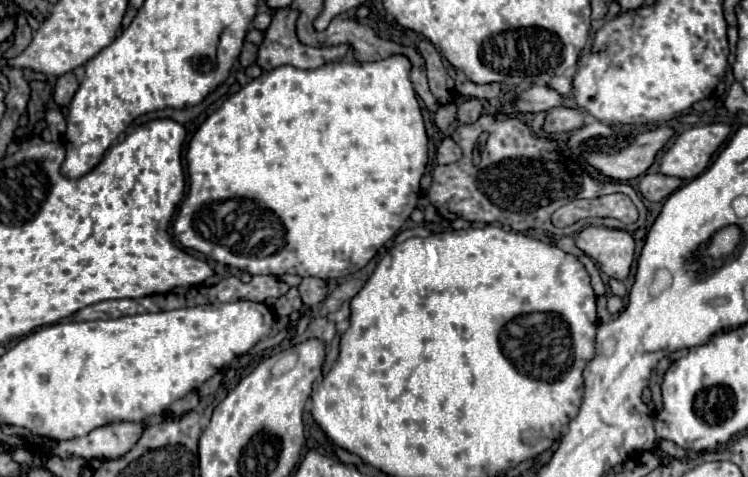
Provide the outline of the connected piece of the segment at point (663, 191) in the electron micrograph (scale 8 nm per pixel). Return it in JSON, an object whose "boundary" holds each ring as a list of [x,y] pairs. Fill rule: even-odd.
{"boundary":[[[646,174],[638,186],[640,194],[650,202],[660,202],[678,188],[680,188],[680,180],[672,176],[664,176],[664,174]]]}

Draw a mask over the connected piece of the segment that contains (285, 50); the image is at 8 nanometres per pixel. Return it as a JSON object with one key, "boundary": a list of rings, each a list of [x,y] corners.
{"boundary":[[[280,8],[272,14],[272,22],[264,32],[264,42],[258,48],[258,58],[256,58],[256,64],[262,70],[272,70],[272,68],[286,66],[286,64],[296,66],[296,68],[320,68],[320,66],[324,66],[332,60],[342,60],[350,52],[348,44],[330,46],[330,48],[324,48],[324,46],[312,48],[312,46],[300,44],[298,38],[296,38],[296,32],[294,32],[294,16],[298,16],[298,12],[292,10],[292,8]]]}

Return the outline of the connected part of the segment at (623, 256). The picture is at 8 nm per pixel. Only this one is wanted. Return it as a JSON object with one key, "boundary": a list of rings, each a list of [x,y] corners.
{"boundary":[[[586,226],[576,236],[576,246],[598,262],[600,270],[616,280],[626,280],[634,260],[634,238],[624,230]]]}

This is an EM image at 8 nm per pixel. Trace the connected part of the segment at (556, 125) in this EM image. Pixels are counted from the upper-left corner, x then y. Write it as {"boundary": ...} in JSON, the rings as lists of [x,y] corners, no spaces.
{"boundary":[[[558,106],[558,108],[548,110],[542,130],[544,130],[546,134],[572,132],[572,130],[576,130],[576,128],[580,128],[580,126],[582,126],[582,120],[584,120],[584,112]]]}

